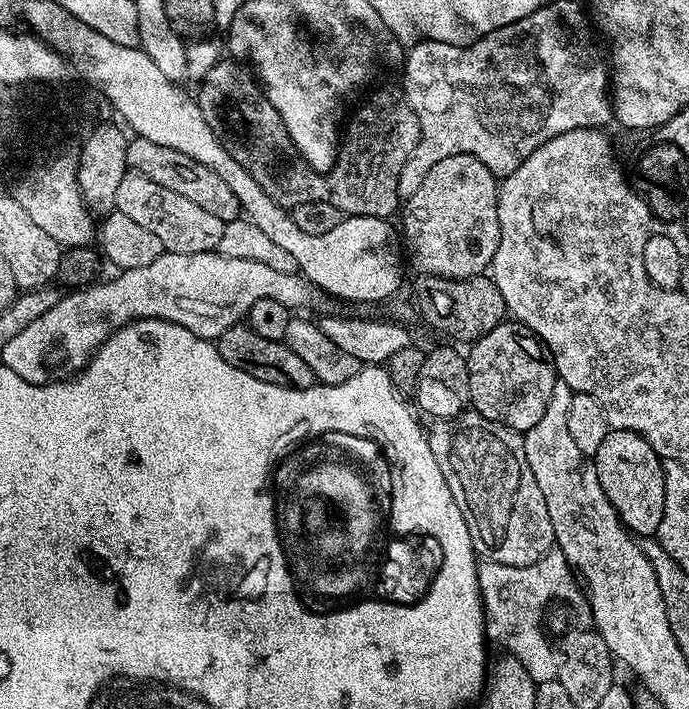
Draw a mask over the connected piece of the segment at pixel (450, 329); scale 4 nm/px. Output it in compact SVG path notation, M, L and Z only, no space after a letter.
M487 275L471 276L465 280L447 280L441 276L415 277L412 284L412 300L420 311L420 316L436 332L449 336L449 341L468 340L475 342L481 340L494 326L505 323L506 309L504 299L496 283Z

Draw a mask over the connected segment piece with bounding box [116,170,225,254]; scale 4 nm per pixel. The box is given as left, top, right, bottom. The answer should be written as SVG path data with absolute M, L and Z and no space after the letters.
M131 170L124 175L118 186L116 211L127 214L145 230L151 230L158 242L162 242L166 252L178 254L216 250L225 226L225 221L214 218L210 210L202 210L202 206L190 202L190 198L182 198L182 194L174 194L174 190L166 190L166 186L158 186L158 182L150 182L150 178Z

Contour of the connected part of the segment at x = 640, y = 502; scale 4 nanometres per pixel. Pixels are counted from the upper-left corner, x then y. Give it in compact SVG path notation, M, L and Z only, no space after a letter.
M608 431L602 438L594 457L598 482L614 510L620 515L620 522L637 538L655 537L662 522L662 506L666 502L664 486L664 465L662 457L637 432Z

